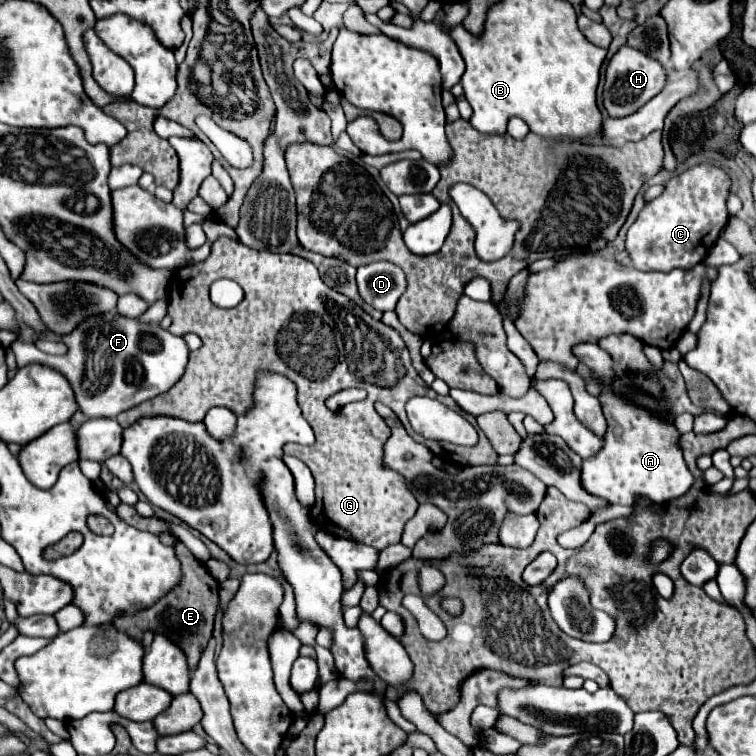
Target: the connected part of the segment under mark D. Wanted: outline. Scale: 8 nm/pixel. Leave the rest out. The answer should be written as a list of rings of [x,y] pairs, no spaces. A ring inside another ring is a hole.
[[[377,261],[357,269],[357,285],[361,297],[375,309],[389,311],[405,293],[407,281],[403,271],[391,261]]]

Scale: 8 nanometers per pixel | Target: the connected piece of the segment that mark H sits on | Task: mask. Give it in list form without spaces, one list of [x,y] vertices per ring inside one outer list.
[[[623,45],[609,61],[605,71],[605,85],[603,85],[603,105],[611,117],[627,117],[641,109],[649,99],[653,99],[665,87],[665,69],[659,61],[651,59],[649,55]]]

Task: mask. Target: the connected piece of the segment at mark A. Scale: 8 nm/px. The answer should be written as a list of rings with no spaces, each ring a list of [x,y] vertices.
[[[603,389],[599,401],[607,419],[607,433],[603,437],[603,447],[583,461],[581,487],[589,495],[619,505],[633,505],[635,497],[649,497],[655,503],[665,503],[685,495],[693,485],[693,475],[677,445],[677,429],[659,415],[625,401],[609,389]]]

